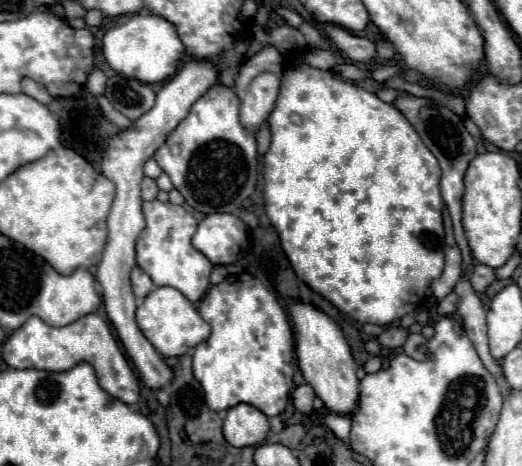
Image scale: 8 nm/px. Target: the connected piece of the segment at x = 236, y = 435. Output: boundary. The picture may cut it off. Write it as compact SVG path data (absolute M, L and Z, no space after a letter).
M237 404L227 410L223 420L223 436L231 446L255 446L269 434L267 416L251 404Z

